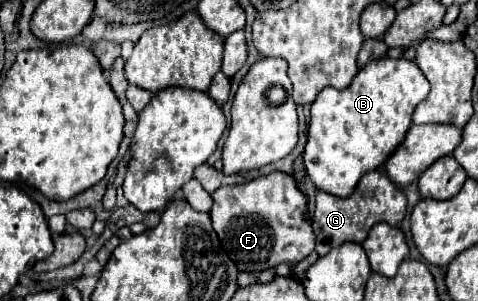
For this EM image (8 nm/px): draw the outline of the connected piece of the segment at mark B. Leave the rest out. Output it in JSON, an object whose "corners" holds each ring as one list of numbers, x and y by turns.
{"corners":[[383,57,373,63,367,63,365,67,359,69,357,77,347,89,333,89,327,87,323,89,315,103,311,105,311,123,309,123,309,133,307,133,307,145,305,145,305,169,315,183,317,189,335,195,335,197,349,197,353,195,359,179,385,165,389,155,403,143,409,127,411,127,411,115,415,107,427,97,429,93,429,81,421,73,421,69,403,57,391,59]]}

